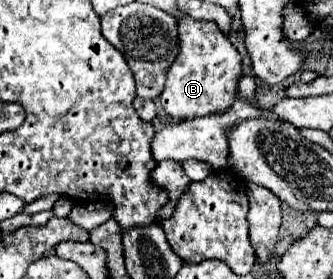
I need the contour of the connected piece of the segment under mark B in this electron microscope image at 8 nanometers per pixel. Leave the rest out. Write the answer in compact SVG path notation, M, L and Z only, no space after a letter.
M191 16L179 20L179 38L179 56L169 68L165 90L159 96L159 102L165 112L177 122L185 122L197 116L221 114L229 110L237 100L239 80L243 76L241 56L237 48L223 36L215 22L193 20Z

